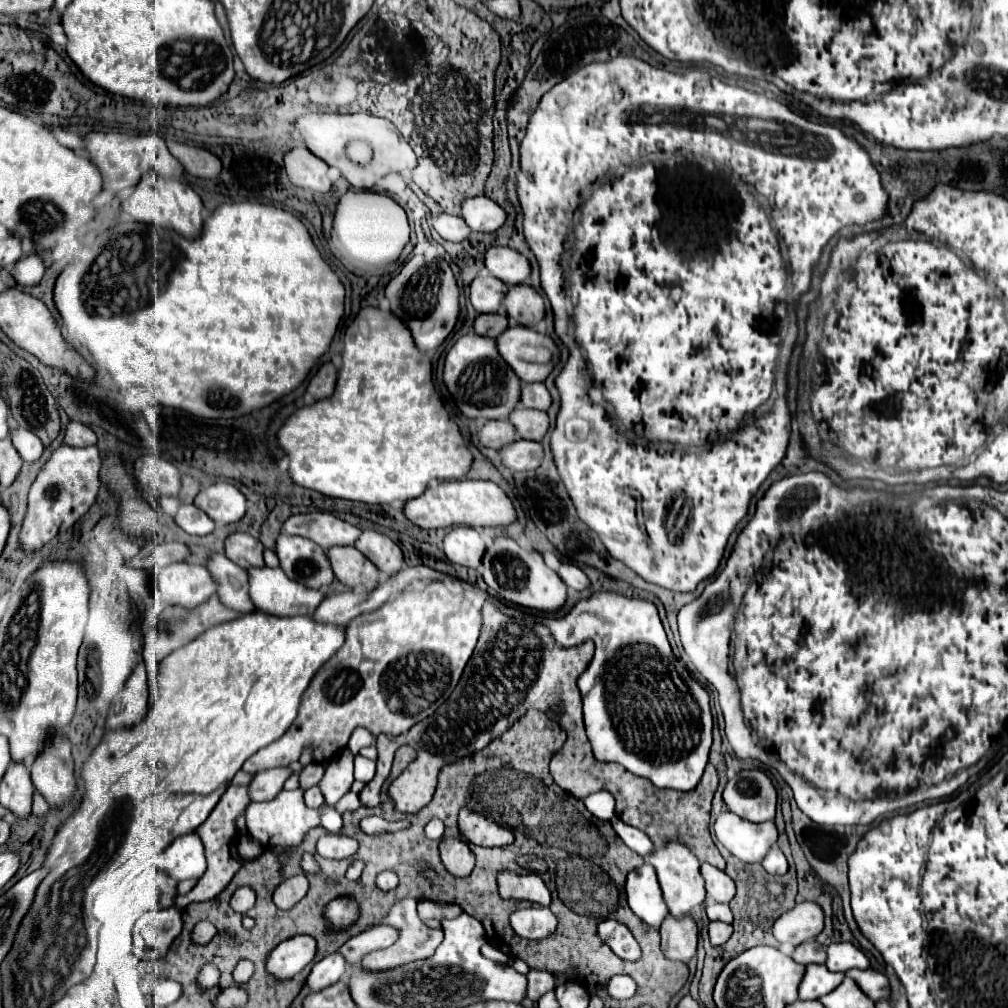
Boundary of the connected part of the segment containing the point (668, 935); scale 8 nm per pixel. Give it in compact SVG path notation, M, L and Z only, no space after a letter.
M668 915L660 927L660 937L662 937L662 953L670 961L688 963L696 955L698 927L690 917L674 919Z

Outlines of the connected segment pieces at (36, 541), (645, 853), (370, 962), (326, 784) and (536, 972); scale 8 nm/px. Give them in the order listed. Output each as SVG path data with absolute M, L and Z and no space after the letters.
M60 445L50 461L38 473L30 495L28 495L28 513L22 523L20 541L24 551L34 551L54 539L62 529L70 529L96 501L100 481L100 451L98 447L68 447Z
M614 817L610 823L612 823L614 831L622 837L622 841L624 841L632 851L636 851L636 853L638 853L640 857L644 857L644 859L648 859L648 857L652 855L654 843L650 841L650 837L648 837L644 831L626 825L626 823L620 821L618 817Z
M406 897L402 901L396 901L392 905L392 909L388 911L386 917L382 917L376 925L390 925L390 927L396 927L400 931L400 937L394 945L390 945L388 949L380 949L380 951L374 951L374 953L368 953L362 963L366 969L372 969L372 971L382 971L382 969L392 969L392 967L398 967L398 965L404 965L404 963L412 963L416 959L426 959L430 957L436 947L442 943L442 931L440 929L428 929L417 913L416 899L412 897Z
M342 749L334 755L320 781L326 803L340 801L350 791L354 780L354 755L348 749Z
M530 969L528 975L528 987L526 987L526 997L530 1001L538 1001L546 991L552 989L552 975L542 969Z

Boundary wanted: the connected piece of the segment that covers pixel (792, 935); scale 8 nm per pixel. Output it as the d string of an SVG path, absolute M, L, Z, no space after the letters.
M798 903L794 909L786 911L784 915L774 921L774 937L780 945L788 943L792 947L814 939L820 929L824 927L824 913L816 903Z

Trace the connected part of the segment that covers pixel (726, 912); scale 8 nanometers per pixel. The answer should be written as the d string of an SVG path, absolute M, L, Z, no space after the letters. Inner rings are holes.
M714 903L706 907L706 915L710 921L724 921L724 923L732 923L732 911L728 905L722 903Z

